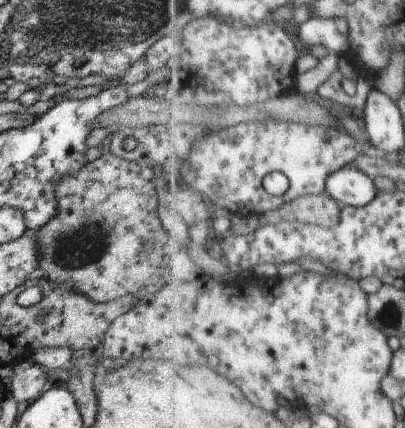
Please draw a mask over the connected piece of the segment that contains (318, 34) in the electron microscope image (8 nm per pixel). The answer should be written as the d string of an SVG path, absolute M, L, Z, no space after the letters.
M313 17L299 26L298 36L295 38L303 46L302 53L308 52L311 46L320 44L330 53L349 55L349 32L349 20L346 17Z

